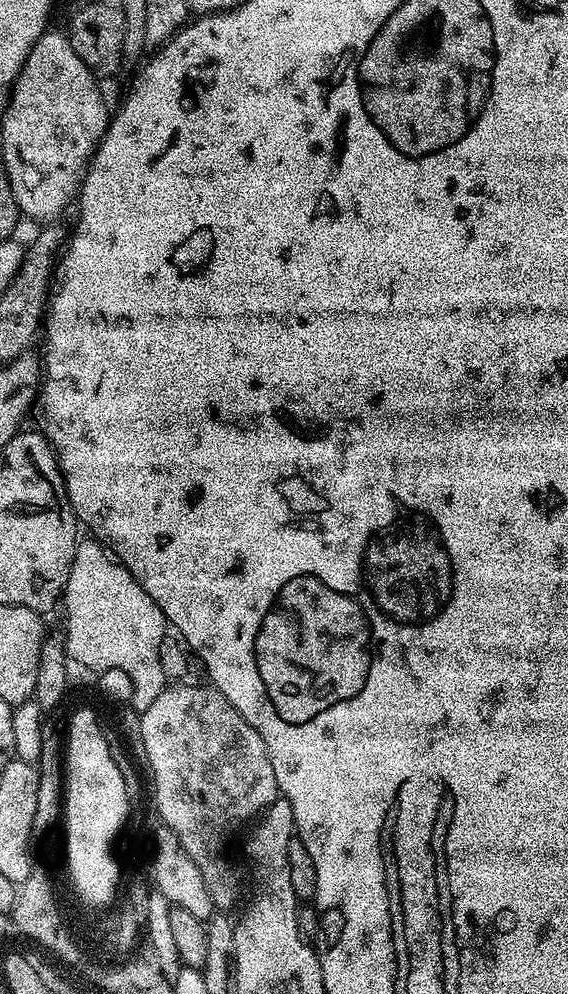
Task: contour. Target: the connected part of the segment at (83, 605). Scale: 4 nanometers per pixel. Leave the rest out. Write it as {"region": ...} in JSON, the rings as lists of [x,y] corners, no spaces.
{"region":[[[81,551],[78,558],[72,561],[72,571],[62,597],[66,655],[98,673],[116,669],[128,674],[136,694],[160,692],[168,682],[159,656],[160,646],[168,634],[168,619],[164,617],[154,598],[146,594],[139,580],[132,577],[132,571],[115,558],[108,558],[104,563],[105,553],[100,552]]]}

